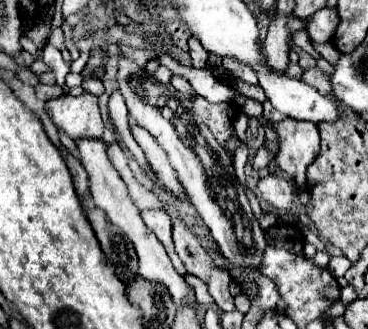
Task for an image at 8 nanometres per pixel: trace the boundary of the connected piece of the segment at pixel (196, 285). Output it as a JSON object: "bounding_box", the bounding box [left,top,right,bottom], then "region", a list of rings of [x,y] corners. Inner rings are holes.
{"bounding_box":[186,274,215,304],"region":[[[188,274],[186,276],[186,282],[194,289],[195,296],[199,304],[215,304],[213,298],[209,295],[207,285],[202,280]]]}

